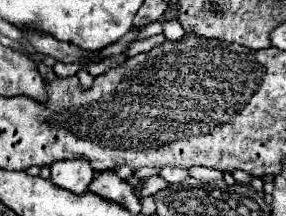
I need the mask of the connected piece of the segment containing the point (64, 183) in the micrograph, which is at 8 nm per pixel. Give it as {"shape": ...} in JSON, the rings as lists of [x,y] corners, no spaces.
{"shape":[[[69,159],[51,165],[51,183],[71,193],[85,193],[93,175],[95,171],[85,163],[85,159]]]}

